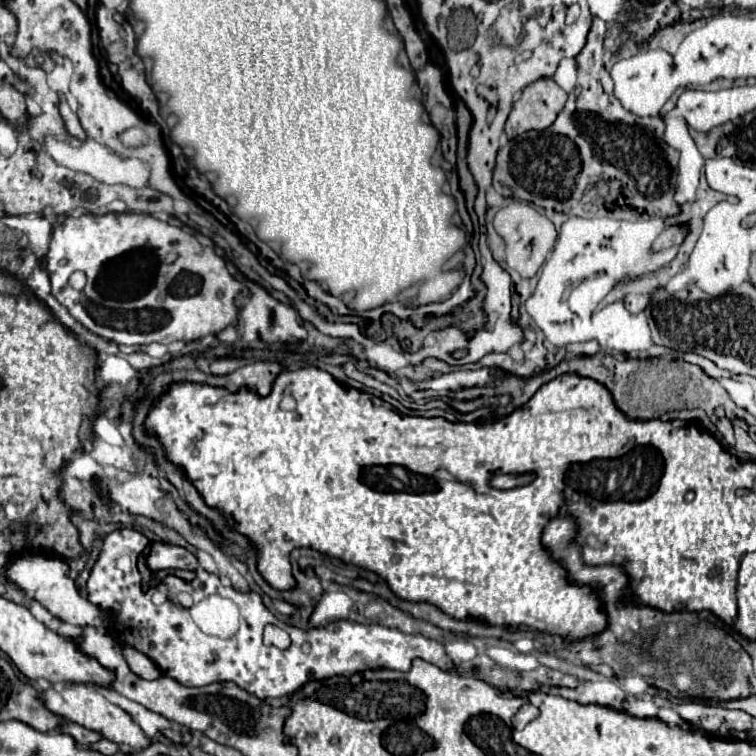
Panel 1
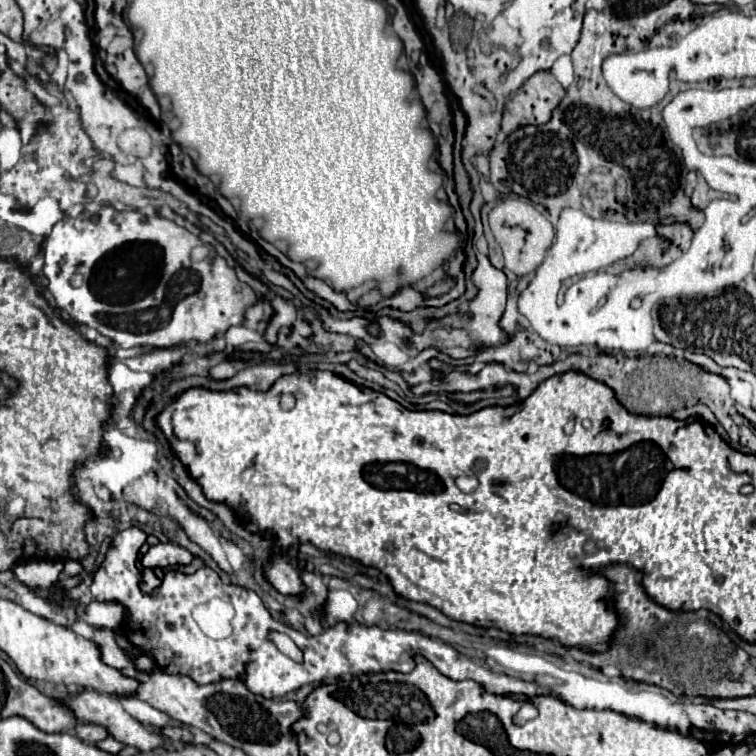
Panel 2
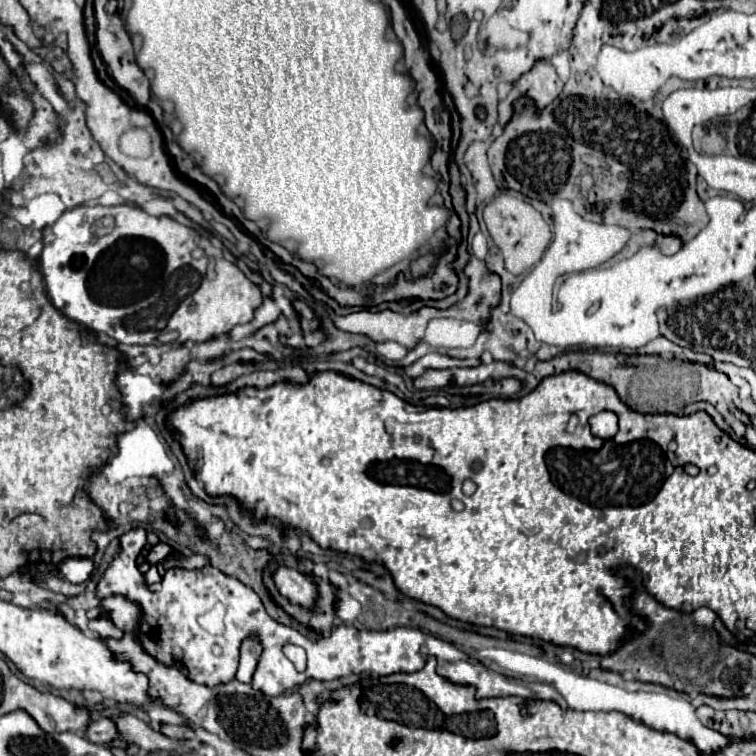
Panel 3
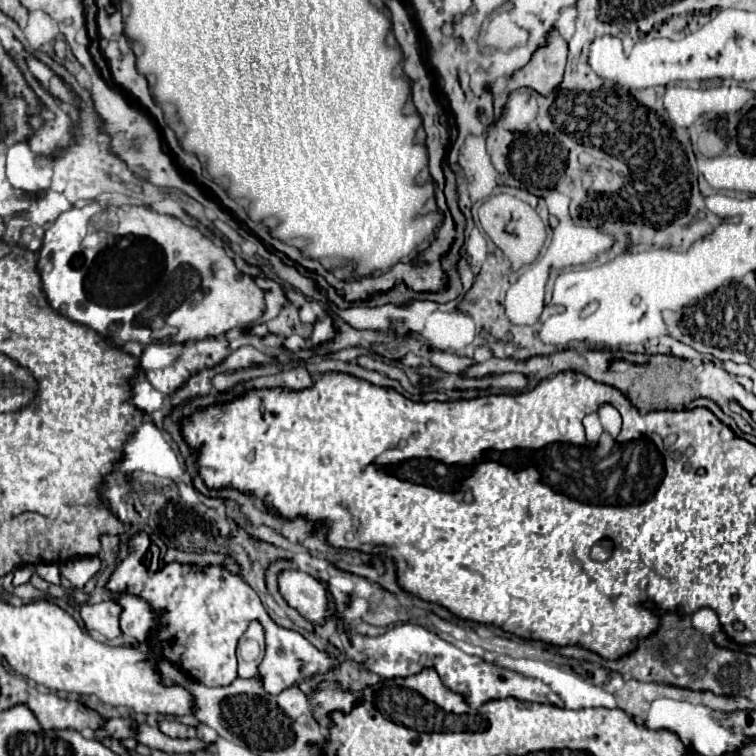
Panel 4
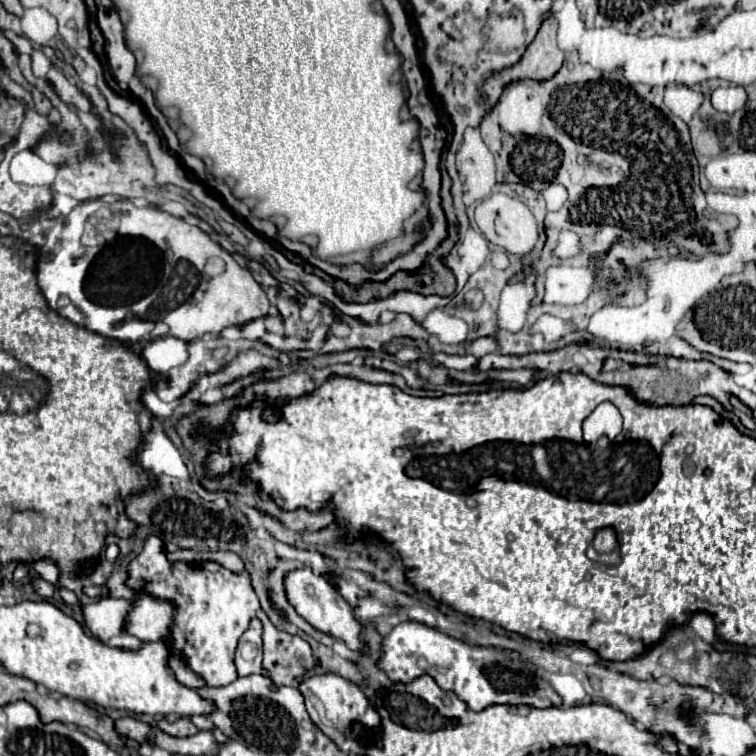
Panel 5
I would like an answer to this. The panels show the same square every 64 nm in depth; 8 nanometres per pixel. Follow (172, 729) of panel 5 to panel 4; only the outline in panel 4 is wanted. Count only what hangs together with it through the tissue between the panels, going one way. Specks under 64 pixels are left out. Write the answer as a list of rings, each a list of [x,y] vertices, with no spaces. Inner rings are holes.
[[[160,722],[159,729],[172,738],[196,738],[194,726],[184,726],[178,722]]]

